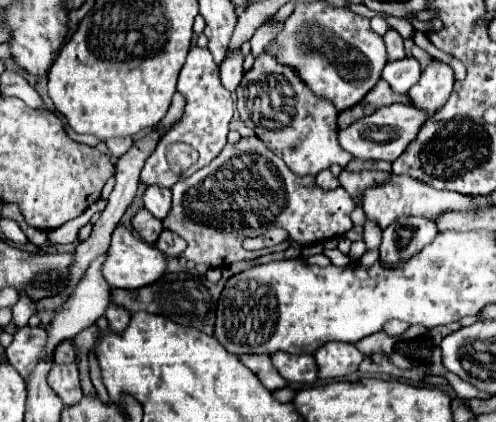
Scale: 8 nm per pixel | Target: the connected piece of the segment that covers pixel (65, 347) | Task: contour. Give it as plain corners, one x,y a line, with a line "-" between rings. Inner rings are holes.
70,341
60,343
60,347
56,349
56,355
54,355
54,361
56,361
58,365
68,365
68,363
74,363
74,361
76,361
76,353
74,353

